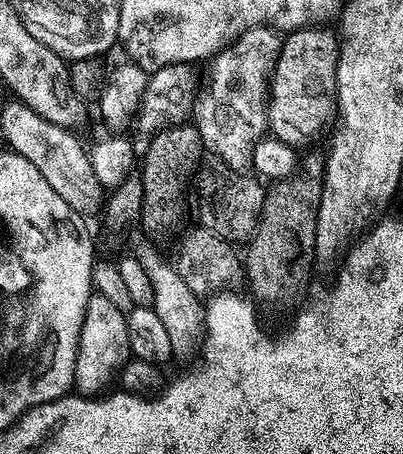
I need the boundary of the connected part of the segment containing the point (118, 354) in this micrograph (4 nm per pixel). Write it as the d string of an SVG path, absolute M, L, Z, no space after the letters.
M98 293L90 296L84 313L83 329L79 333L73 374L73 387L80 394L93 397L104 392L108 388L105 386L114 382L115 376L130 360L126 321L126 314L107 297Z

